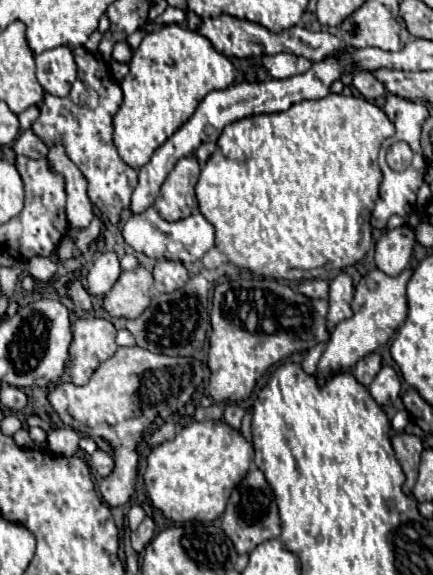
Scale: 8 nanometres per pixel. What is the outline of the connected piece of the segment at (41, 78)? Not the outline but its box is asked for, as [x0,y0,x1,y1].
[36,46,76,96]

